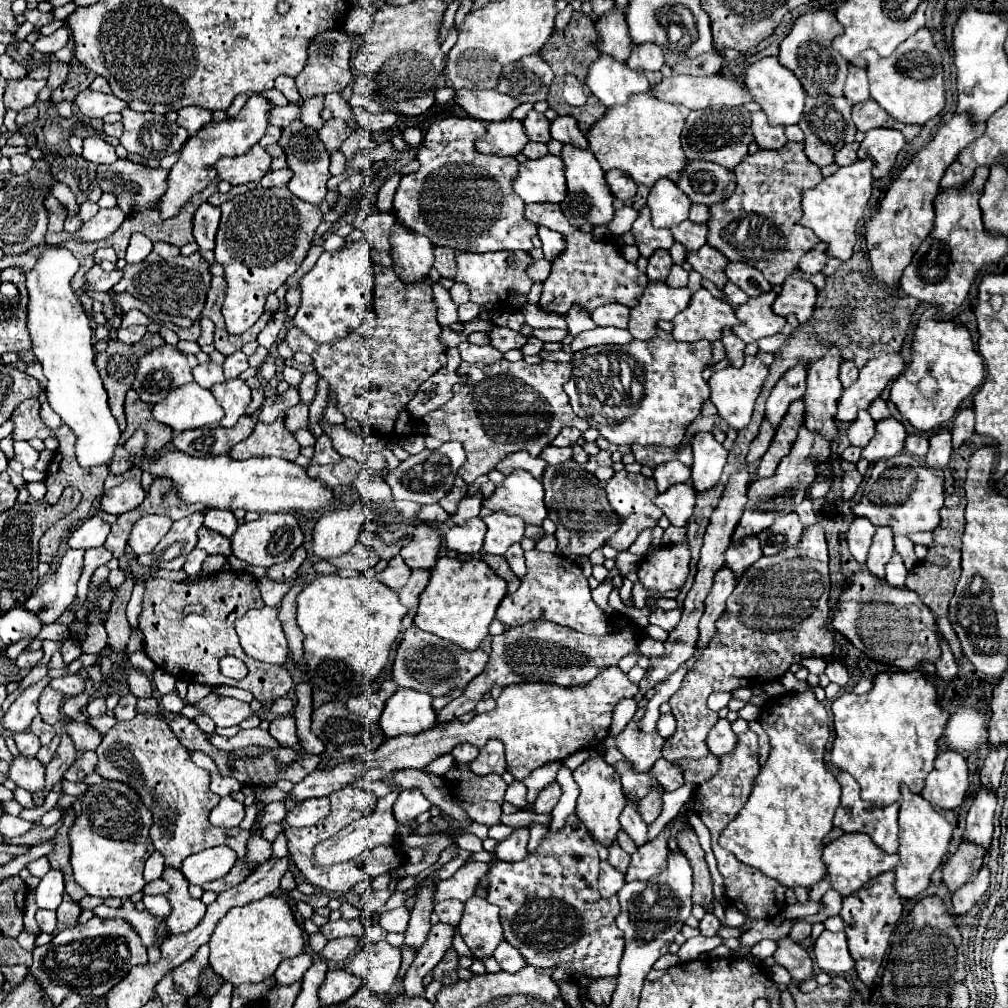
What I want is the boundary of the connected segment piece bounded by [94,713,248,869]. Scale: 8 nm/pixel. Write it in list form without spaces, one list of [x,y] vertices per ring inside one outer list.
[[[138,713],[130,721],[118,721],[102,739],[96,749],[98,765],[96,773],[104,779],[124,781],[136,789],[154,811],[154,825],[150,829],[152,843],[156,851],[164,855],[164,865],[180,869],[182,861],[206,847],[228,845],[236,847],[236,855],[244,857],[244,845],[248,833],[240,829],[222,829],[212,827],[208,821],[210,811],[218,805],[220,797],[210,791],[210,775],[192,763],[188,749],[176,739],[170,725],[156,715]]]

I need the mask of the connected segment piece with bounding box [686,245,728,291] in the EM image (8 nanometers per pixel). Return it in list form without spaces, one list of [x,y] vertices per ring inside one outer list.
[[[704,245],[698,251],[688,251],[686,253],[686,261],[704,279],[710,279],[720,291],[724,289],[724,285],[728,281],[724,277],[724,265],[728,265],[728,261],[726,261],[726,257],[718,249],[712,249],[710,245]]]

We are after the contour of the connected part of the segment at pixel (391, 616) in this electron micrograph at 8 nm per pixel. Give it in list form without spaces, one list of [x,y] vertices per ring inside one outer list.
[[[318,575],[296,601],[296,619],[306,635],[304,659],[308,681],[322,691],[334,693],[346,689],[362,675],[378,677],[402,629],[404,615],[406,607],[400,603],[398,593],[374,577]]]

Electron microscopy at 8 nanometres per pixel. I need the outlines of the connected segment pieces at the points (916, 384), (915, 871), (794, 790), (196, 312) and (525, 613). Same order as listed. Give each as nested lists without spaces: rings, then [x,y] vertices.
[[[920,315],[912,337],[912,357],[904,373],[890,385],[890,399],[898,411],[922,433],[932,433],[954,417],[960,403],[976,391],[984,381],[984,361],[974,349],[974,341],[966,325],[954,321],[938,321]]]
[[[900,785],[900,791],[902,791],[900,817],[898,817],[898,825],[900,825],[898,857],[900,857],[900,861],[894,869],[894,873],[896,873],[898,895],[912,899],[928,887],[932,873],[936,871],[936,867],[942,865],[942,857],[946,855],[948,843],[952,839],[952,825],[928,801],[924,801],[920,795],[914,795],[906,785]]]
[[[806,691],[806,693],[790,693],[790,695],[782,695],[766,701],[764,707],[760,709],[758,721],[770,737],[770,755],[754,779],[754,787],[748,803],[734,817],[734,821],[726,825],[718,843],[730,853],[734,853],[734,857],[740,863],[750,865],[768,877],[774,877],[786,887],[814,885],[826,877],[824,861],[820,857],[822,839],[832,829],[834,811],[840,805],[840,783],[824,763],[824,751],[830,737],[828,713],[824,705],[816,701],[814,693]]]
[[[150,253],[142,263],[130,265],[126,263],[124,275],[120,283],[114,285],[112,293],[130,293],[136,299],[148,303],[152,311],[162,311],[168,315],[184,315],[192,321],[200,319],[200,311],[206,301],[206,291],[210,287],[210,271],[208,263],[202,259],[200,253],[192,253],[188,257],[174,257],[174,259],[160,259],[158,253]]]
[[[536,550],[524,552],[526,575],[516,593],[508,593],[496,609],[496,619],[506,627],[524,625],[530,621],[546,619],[568,629],[586,633],[586,635],[606,635],[612,629],[610,617],[592,601],[588,579],[582,575],[582,569],[574,565],[568,557],[558,557],[554,553]]]

